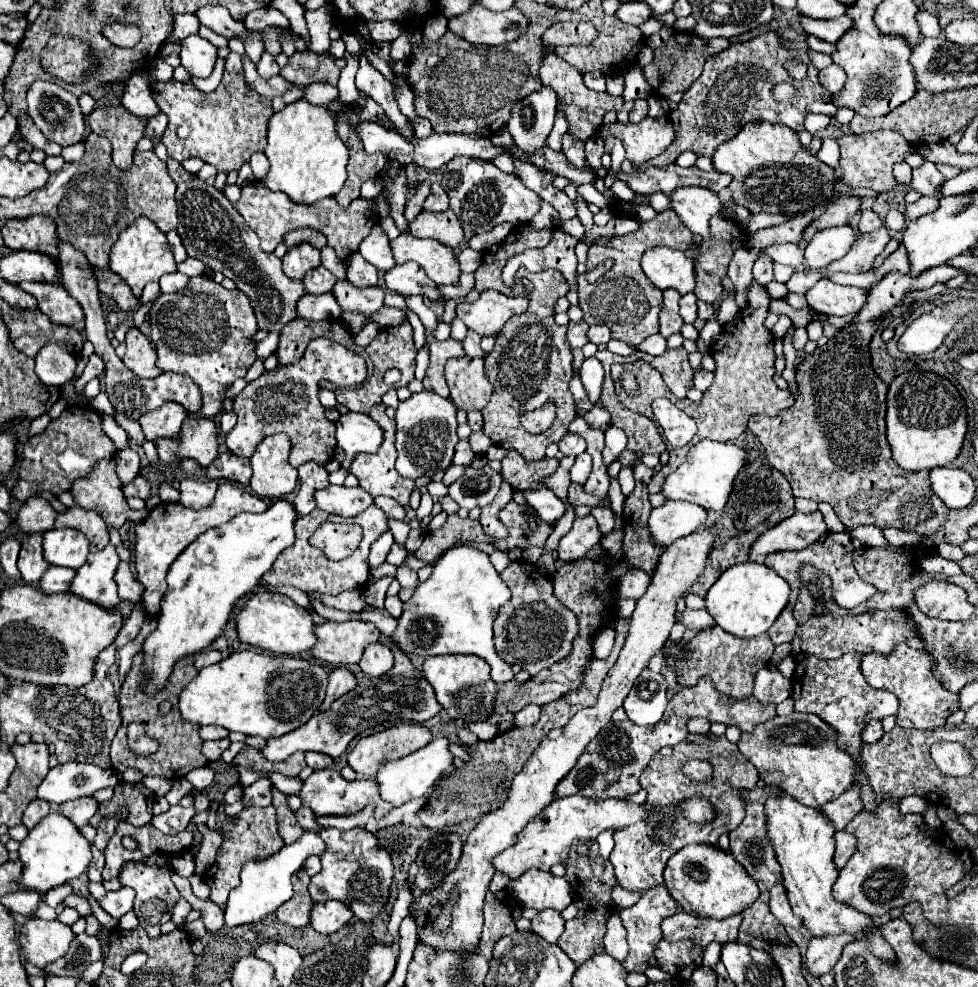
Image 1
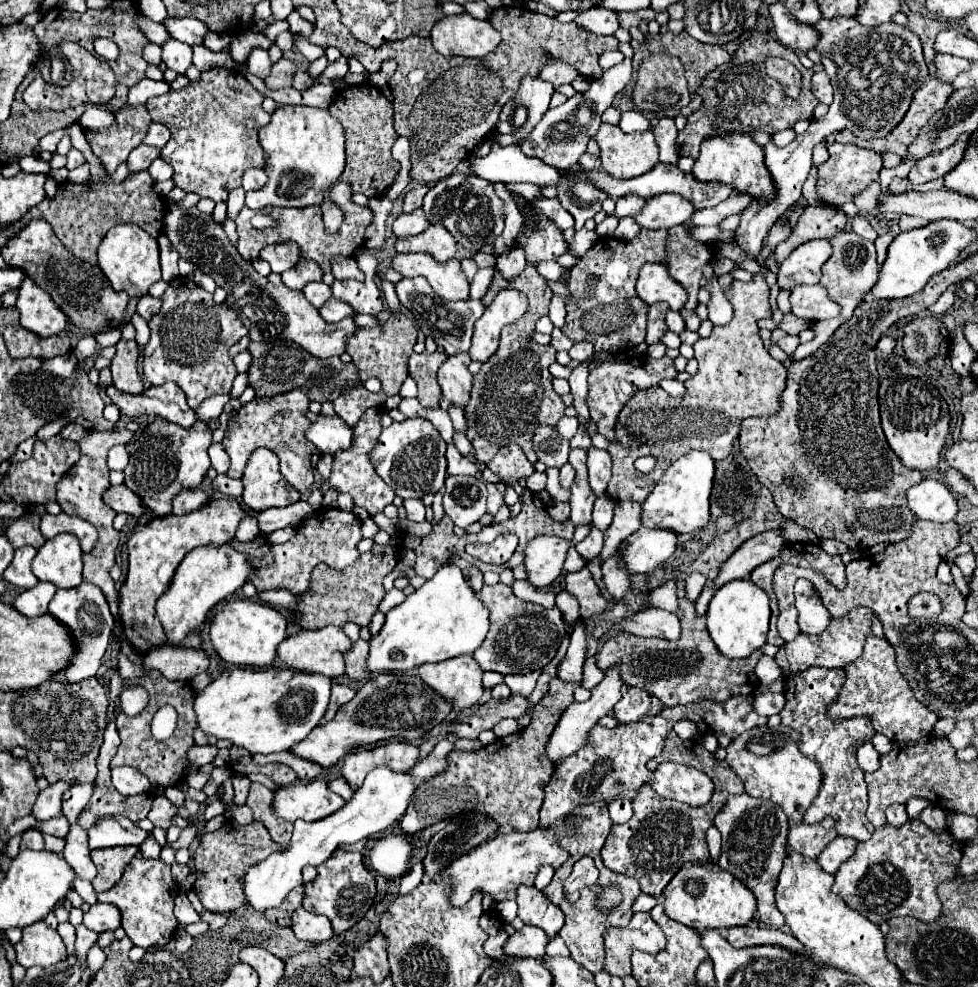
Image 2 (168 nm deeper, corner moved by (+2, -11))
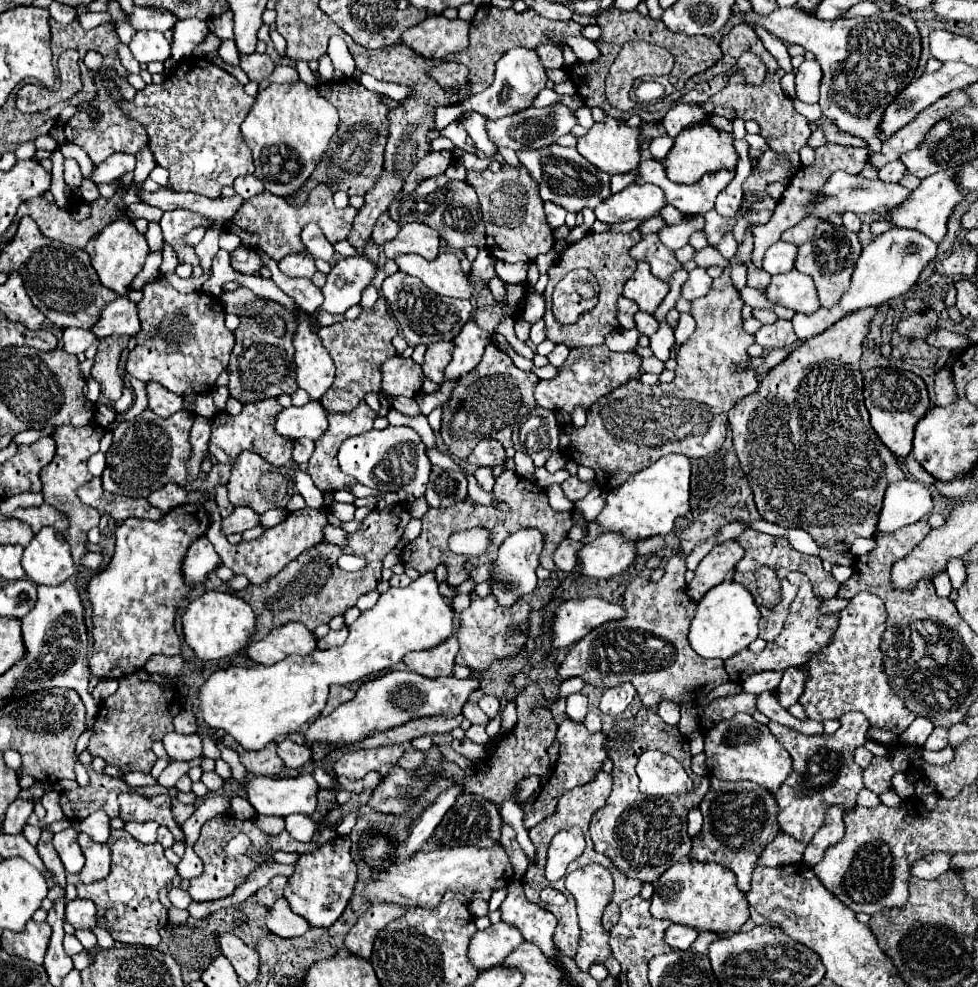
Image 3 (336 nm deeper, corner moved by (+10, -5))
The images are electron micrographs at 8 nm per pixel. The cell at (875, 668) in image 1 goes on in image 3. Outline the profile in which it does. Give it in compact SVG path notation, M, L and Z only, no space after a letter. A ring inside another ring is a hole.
M857 593L843 609L839 629L831 645L821 649L821 653L805 665L809 681L805 683L805 693L799 703L805 707L809 719L827 721L839 719L847 711L861 711L871 725L895 735L901 735L913 723L915 715L893 693L893 687L883 671L879 641L885 631L885 619L885 605L873 593Z

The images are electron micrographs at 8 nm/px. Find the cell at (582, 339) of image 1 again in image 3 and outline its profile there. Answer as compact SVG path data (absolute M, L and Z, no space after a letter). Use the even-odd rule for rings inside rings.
M537 321L537 323L533 323L529 339L531 339L535 345L539 345L541 341L547 339L547 335L545 335L545 321Z

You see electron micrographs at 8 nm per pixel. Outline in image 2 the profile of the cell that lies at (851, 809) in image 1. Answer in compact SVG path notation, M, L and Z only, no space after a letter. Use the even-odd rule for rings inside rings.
M823 819L817 825L799 823L791 827L787 837L787 847L801 853L803 857L815 859L825 849L825 845L837 837L833 829L835 829L833 819Z

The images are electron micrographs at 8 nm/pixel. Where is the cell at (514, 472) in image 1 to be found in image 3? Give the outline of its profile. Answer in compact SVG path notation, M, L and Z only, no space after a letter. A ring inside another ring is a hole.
M485 439L471 451L467 461L471 465L475 465L475 467L495 467L495 465L501 465L505 461L505 447L497 439Z

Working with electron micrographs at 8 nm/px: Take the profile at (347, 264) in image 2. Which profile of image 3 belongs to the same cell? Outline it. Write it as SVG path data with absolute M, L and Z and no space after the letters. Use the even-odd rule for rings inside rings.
M309 223L309 225L303 227L301 241L305 243L305 247L309 249L309 253L315 259L323 259L327 263L335 261L335 249L333 249L333 245L327 241L327 237L323 235L323 231L315 223Z

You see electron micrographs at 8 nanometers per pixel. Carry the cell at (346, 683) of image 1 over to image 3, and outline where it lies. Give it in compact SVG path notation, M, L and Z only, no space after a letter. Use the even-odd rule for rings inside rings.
M333 685L333 687L329 689L329 699L327 699L327 705L325 705L325 709L323 709L321 715L329 715L337 705L353 699L353 695L355 695L355 693L353 693L349 687L345 687L345 685Z

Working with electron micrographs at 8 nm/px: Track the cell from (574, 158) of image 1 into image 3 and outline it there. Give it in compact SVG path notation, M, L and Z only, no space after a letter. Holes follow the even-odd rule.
M553 103L543 109L537 109L537 107L523 109L521 113L501 117L501 121L489 121L489 137L493 137L493 143L497 147L509 147L513 151L537 151L553 145L559 137L571 133L575 125L577 125L575 109L563 103Z

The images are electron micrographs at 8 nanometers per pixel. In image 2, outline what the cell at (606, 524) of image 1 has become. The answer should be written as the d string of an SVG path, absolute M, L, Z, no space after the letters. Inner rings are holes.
M591 527L591 533L575 545L577 553L585 559L585 561L591 561L593 557L597 557L601 553L601 547L603 547L603 533L595 527Z

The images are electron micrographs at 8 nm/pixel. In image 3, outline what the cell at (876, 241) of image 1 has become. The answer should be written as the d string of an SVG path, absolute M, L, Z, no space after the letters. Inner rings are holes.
M821 223L815 231L815 237L811 241L799 245L795 269L801 273L807 273L815 281L819 301L823 307L835 307L851 285L853 269L857 265L861 251L863 251L863 245L861 245L857 233L849 233L849 229L845 229L843 225L837 227L833 223Z

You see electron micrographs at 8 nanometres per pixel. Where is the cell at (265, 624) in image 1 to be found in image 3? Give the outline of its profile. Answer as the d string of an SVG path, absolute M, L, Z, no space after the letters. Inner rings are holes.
M207 591L205 595L197 597L183 613L185 641L195 651L195 655L203 661L233 657L237 653L247 651L249 641L257 631L255 625L257 619L251 605L233 593Z

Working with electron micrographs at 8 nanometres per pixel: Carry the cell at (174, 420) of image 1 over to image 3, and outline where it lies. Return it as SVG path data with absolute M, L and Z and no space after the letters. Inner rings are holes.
M85 425L85 427L57 427L53 433L53 439L57 443L57 453L53 461L41 471L41 481L43 481L43 497L47 505L53 505L55 509L67 513L69 517L69 533L65 533L67 543L71 545L73 561L75 567L81 565L81 559L87 551L87 531L99 525L101 513L89 505L83 505L77 497L77 489L93 479L93 475L87 471L87 459L99 451L99 441L105 435L105 429L99 425Z

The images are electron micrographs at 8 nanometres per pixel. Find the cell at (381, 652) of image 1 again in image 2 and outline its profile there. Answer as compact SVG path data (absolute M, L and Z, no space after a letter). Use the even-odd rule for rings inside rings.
M363 639L353 641L353 647L349 651L345 651L345 675L355 679L355 681L363 681L369 679L369 671L365 669L365 657L369 651L369 643Z

